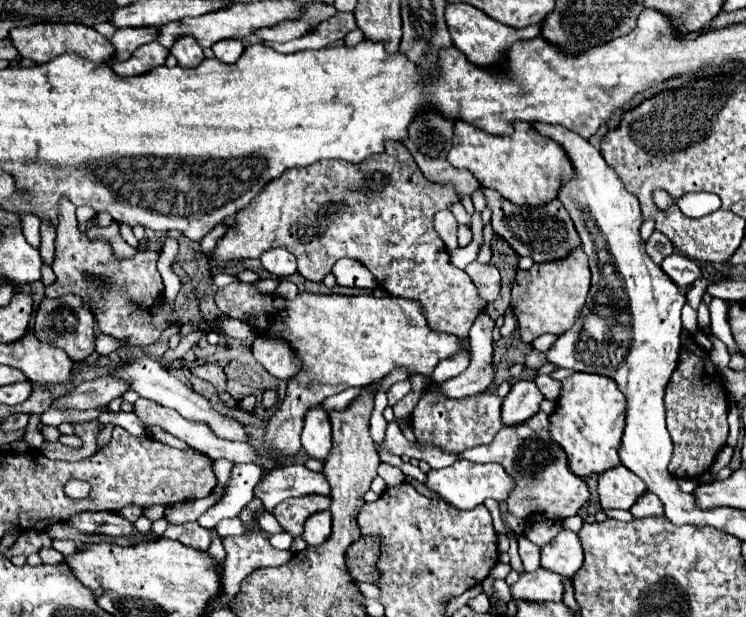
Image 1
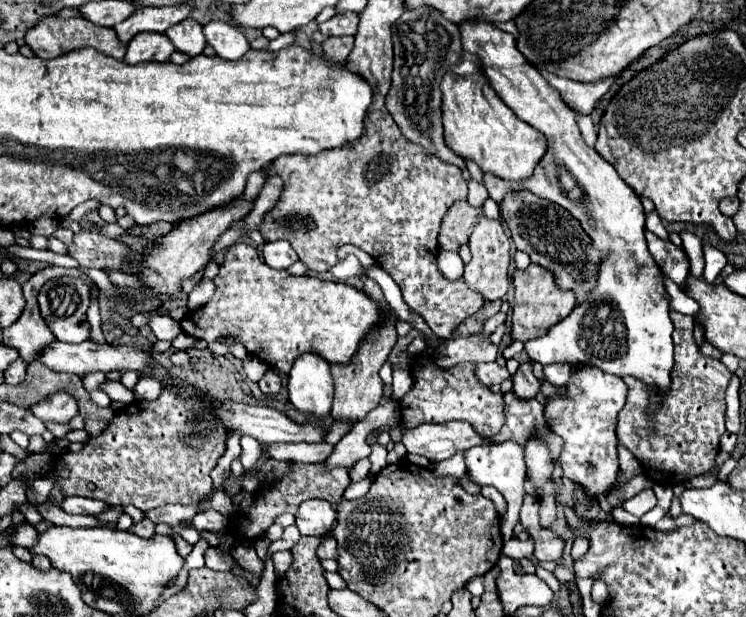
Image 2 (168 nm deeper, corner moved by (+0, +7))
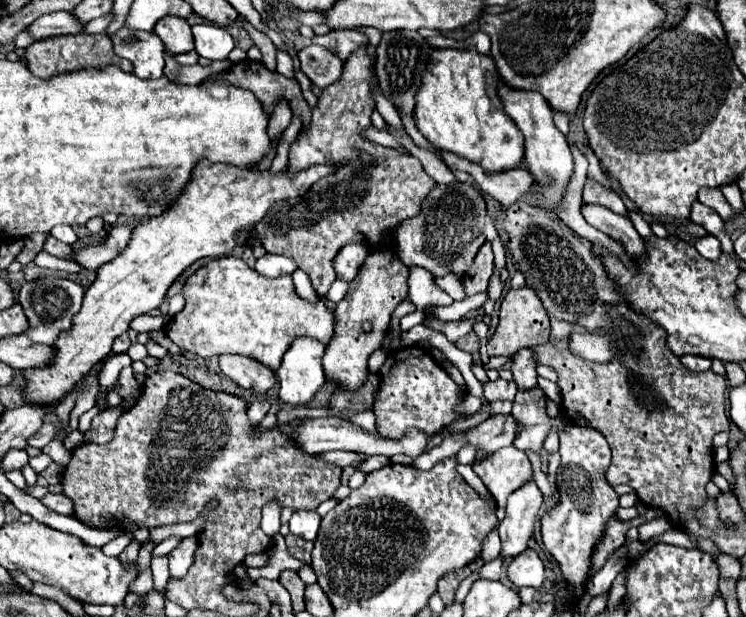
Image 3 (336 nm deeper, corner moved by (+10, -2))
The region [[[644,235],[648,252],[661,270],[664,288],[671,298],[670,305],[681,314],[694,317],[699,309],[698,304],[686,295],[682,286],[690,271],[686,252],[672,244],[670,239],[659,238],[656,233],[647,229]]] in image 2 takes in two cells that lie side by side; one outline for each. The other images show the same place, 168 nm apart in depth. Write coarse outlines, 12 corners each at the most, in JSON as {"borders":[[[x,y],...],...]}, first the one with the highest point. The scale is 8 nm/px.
{"borders":[[[645,229],[653,262],[684,291],[690,271],[684,249]],[[669,276],[661,278],[670,305],[681,314],[694,317],[699,309]]]}

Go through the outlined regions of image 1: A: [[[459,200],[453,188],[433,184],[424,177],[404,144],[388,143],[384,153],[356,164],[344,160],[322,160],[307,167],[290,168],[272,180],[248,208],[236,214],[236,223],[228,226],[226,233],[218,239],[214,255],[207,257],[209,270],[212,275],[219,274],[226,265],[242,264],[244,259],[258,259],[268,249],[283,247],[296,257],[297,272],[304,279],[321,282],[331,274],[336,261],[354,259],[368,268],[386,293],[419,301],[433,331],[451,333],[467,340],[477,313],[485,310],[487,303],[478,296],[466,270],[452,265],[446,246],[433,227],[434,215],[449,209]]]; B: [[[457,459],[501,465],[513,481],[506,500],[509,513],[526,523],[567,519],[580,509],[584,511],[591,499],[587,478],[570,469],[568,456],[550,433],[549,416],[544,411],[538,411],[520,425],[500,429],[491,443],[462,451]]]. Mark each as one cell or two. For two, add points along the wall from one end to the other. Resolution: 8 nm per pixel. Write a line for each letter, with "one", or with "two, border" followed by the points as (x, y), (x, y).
A: one
B: one

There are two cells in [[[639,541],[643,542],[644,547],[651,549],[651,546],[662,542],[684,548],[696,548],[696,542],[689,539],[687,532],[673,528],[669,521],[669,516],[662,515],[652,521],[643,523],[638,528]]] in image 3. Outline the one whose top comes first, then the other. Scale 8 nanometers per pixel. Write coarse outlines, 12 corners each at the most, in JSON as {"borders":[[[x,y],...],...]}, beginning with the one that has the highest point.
{"borders":[[[662,515],[638,528],[639,541],[646,542],[673,528]],[[670,528],[643,542],[651,549],[657,542],[684,548],[696,548],[687,532]]]}

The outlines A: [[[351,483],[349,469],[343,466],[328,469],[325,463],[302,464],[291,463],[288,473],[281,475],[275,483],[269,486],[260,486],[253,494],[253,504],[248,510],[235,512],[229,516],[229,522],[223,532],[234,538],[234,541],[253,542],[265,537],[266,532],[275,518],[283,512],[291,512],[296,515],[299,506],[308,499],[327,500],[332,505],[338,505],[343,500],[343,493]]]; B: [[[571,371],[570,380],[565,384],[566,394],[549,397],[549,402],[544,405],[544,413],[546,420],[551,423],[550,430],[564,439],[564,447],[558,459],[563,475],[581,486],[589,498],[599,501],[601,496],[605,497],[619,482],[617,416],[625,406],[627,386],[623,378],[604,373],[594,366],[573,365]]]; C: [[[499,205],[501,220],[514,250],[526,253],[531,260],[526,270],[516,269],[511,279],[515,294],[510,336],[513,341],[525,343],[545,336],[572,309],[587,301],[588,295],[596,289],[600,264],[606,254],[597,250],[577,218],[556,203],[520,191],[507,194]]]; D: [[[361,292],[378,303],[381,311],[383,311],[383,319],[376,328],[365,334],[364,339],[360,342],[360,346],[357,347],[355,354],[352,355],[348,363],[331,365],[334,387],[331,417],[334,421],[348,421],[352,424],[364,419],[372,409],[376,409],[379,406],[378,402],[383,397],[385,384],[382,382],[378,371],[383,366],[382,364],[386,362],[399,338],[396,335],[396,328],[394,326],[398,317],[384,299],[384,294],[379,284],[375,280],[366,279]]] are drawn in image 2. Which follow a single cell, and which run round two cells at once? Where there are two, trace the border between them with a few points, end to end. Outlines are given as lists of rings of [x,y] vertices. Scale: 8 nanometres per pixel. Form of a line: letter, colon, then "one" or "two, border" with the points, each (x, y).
A: one
B: one
C: two, border (531, 263), (547, 269), (552, 274), (555, 285), (559, 289), (570, 290), (577, 304)
D: one

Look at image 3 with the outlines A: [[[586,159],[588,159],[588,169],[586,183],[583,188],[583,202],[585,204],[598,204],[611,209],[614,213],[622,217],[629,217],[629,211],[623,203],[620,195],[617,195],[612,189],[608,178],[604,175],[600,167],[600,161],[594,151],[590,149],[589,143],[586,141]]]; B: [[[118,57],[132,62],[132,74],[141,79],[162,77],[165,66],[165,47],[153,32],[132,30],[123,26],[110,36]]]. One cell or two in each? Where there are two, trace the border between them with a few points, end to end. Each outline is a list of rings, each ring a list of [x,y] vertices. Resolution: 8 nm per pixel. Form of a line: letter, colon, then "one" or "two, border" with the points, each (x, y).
A: two, border (587, 178), (589, 177), (600, 182), (613, 192)
B: one

